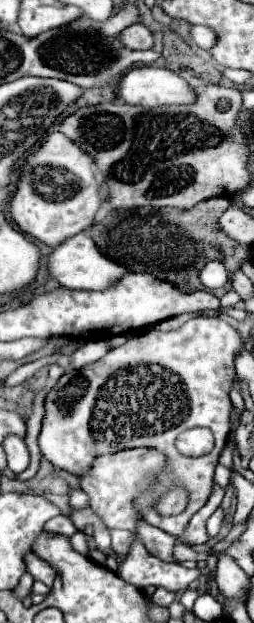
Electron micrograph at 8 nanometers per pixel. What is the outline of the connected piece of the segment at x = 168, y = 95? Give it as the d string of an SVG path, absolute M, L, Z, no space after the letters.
M140 67L120 77L116 95L130 105L160 107L194 103L196 91L174 71L160 67Z

